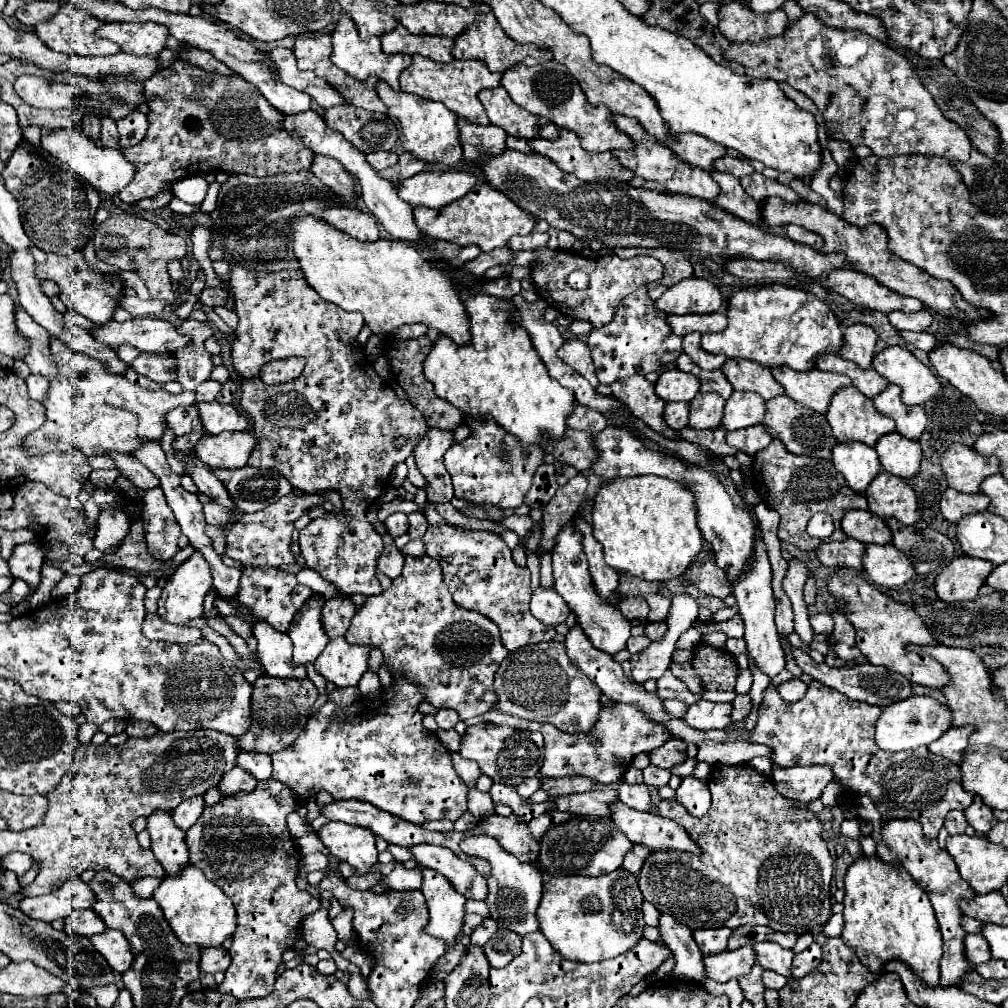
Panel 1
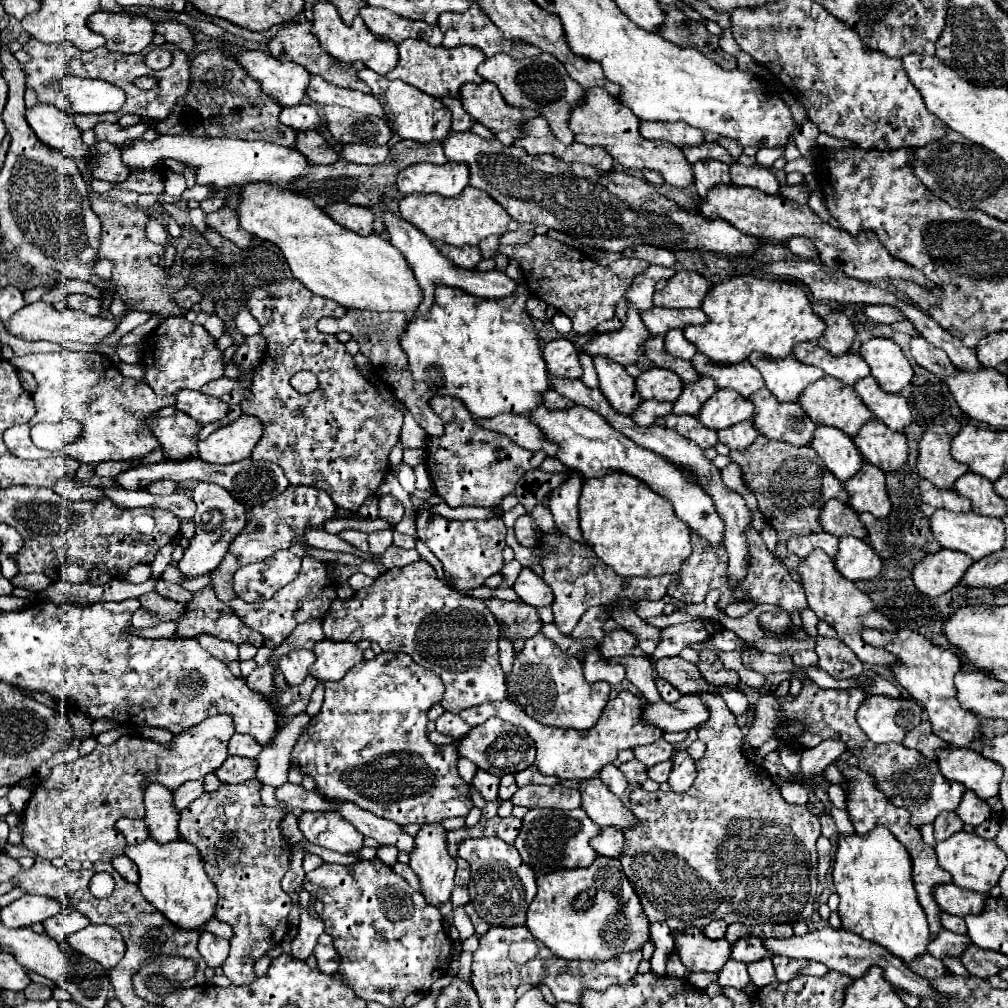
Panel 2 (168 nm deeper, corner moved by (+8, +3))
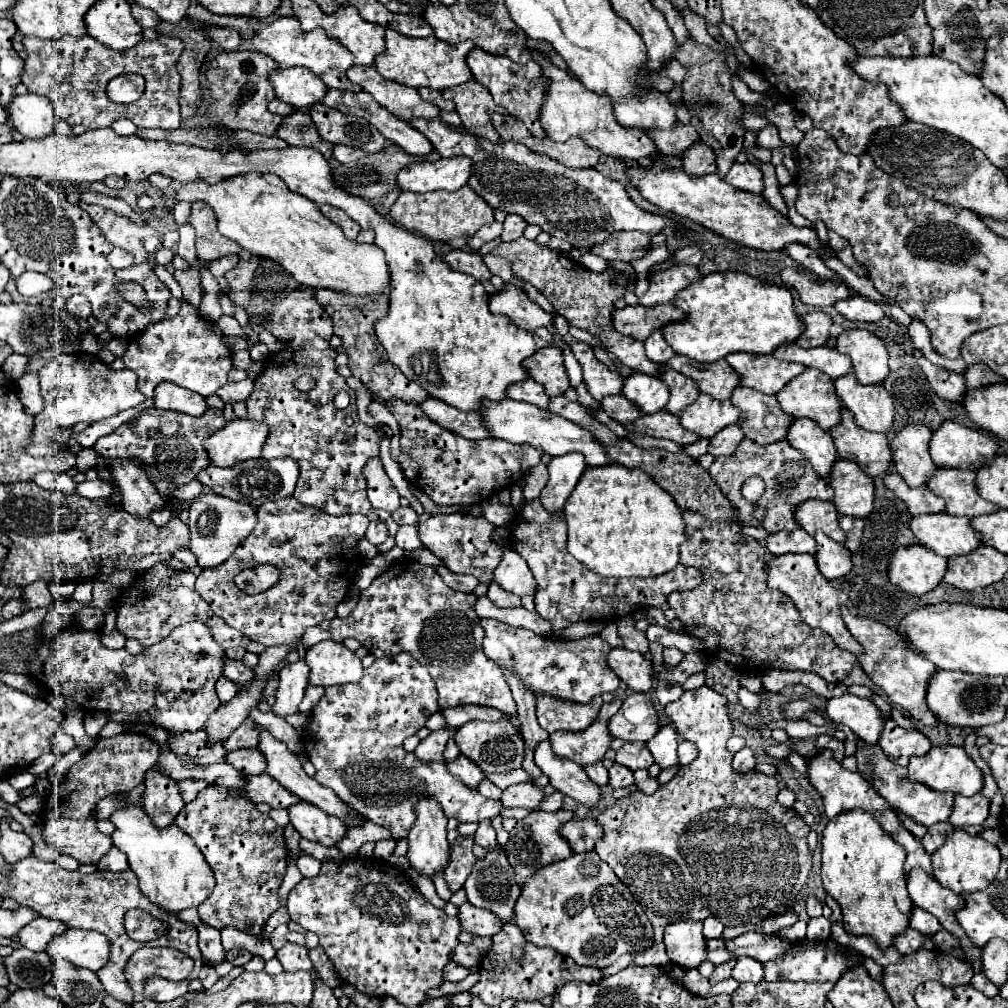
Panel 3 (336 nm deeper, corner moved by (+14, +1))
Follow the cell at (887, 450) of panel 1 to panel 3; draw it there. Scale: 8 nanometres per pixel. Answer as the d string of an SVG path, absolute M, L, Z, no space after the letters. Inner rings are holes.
M842 410L842 422L830 432L838 448L838 456L858 462L862 472L868 476L880 476L888 470L892 450L886 434L868 432L854 422L850 410Z

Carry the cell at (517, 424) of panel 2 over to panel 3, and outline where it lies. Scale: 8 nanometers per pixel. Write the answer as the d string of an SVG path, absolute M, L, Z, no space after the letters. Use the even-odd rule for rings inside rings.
M428 398L426 402L422 402L422 410L426 410L426 414L434 422L444 426L446 430L454 430L456 434L462 434L464 438L470 438L470 440L490 438L490 432L482 424L480 414L462 412L454 406L448 406L446 402L442 402L438 398Z

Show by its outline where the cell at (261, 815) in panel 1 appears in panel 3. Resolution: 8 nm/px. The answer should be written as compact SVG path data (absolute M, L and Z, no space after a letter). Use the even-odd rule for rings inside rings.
M208 786L206 790L202 790L202 794L196 796L196 800L186 804L178 814L178 828L194 840L194 844L204 854L216 878L214 892L206 902L202 902L202 906L198 906L198 914L202 922L212 928L234 926L246 934L260 936L266 920L280 906L278 888L286 872L286 856L288 856L284 842L284 828L278 826L268 814L258 812L250 800L242 796L232 796L222 786Z

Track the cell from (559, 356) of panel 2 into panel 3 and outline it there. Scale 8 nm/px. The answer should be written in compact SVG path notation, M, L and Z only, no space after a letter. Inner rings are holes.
M544 346L526 360L530 378L544 386L548 396L560 396L570 388L570 378L564 366L564 354L556 346Z

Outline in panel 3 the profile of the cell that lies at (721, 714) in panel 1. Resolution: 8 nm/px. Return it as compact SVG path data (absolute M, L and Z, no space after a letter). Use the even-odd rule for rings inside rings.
M644 692L630 694L610 720L610 734L628 742L648 742L658 730L658 712Z

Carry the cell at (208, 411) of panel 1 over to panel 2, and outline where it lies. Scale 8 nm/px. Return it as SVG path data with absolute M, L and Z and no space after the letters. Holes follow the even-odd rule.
M196 390L176 392L176 404L174 406L180 408L180 412L186 412L194 420L198 420L200 424L222 420L228 412L228 404L224 404L220 398L206 396L206 394L196 392Z

